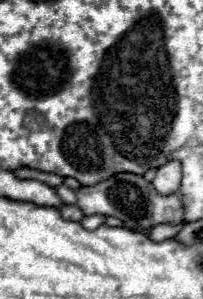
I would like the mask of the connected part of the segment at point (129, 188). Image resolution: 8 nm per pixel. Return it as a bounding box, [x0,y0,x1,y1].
[77,172,183,232]

